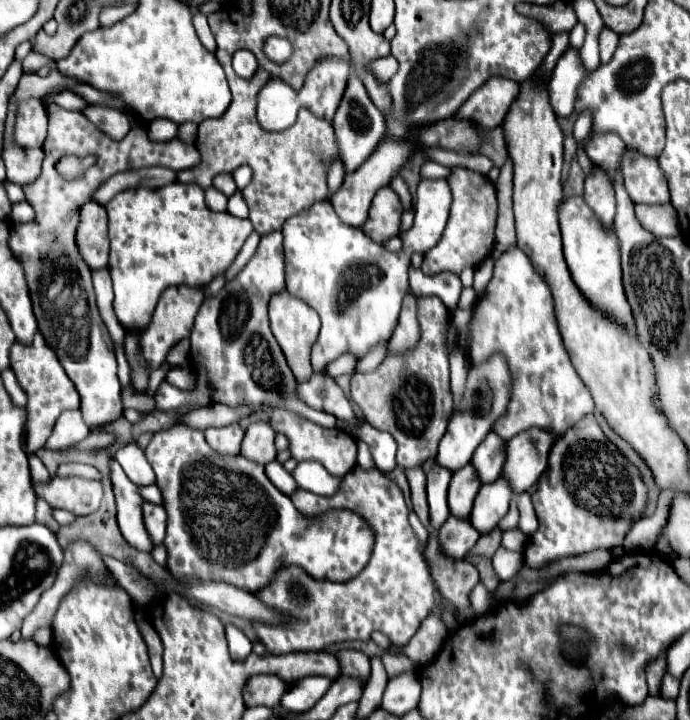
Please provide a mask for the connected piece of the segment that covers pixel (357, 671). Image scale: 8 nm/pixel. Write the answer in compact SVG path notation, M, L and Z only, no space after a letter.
M340 651L336 653L338 661L342 661L342 675L348 677L368 677L370 675L370 659L360 651Z

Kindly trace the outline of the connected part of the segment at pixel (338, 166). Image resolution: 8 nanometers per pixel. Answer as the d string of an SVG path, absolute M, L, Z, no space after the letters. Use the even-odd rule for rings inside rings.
M334 161L334 165L330 167L330 177L328 177L328 189L330 193L336 193L342 185L342 179L344 179L344 173L342 173L342 161Z

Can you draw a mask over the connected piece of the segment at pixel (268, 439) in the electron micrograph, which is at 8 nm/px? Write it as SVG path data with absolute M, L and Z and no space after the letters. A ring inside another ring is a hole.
M254 421L246 429L246 437L242 441L242 455L250 457L250 461L258 461L262 465L276 459L276 447L274 447L276 431L266 421Z

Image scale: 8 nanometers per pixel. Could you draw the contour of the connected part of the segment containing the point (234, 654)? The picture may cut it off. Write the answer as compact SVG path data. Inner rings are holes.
M234 625L226 627L226 639L228 639L228 649L230 649L230 657L234 661L244 661L250 653L252 653L252 643L248 641L248 637L236 629Z

